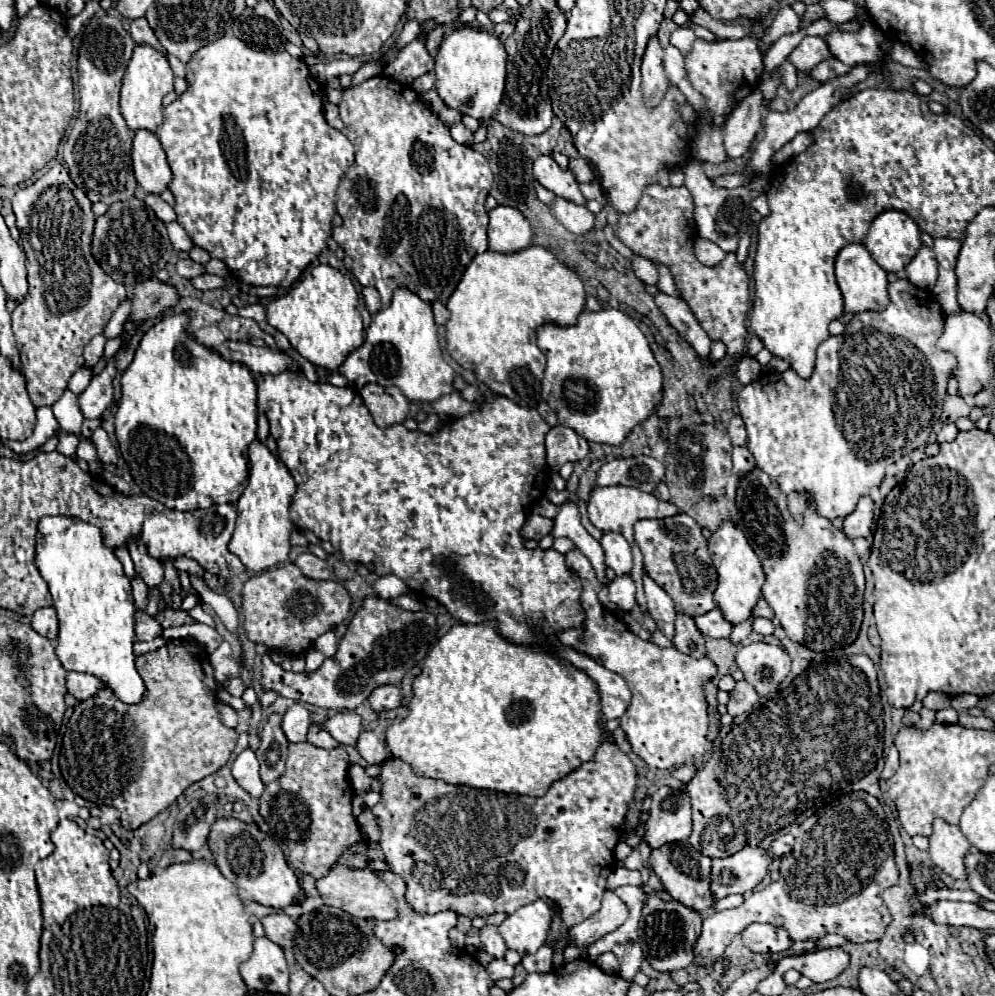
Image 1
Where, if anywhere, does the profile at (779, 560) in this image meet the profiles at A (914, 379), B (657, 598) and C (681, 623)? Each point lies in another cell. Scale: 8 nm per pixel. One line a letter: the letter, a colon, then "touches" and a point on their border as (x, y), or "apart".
A: touches (786, 501)
B: apart
C: apart

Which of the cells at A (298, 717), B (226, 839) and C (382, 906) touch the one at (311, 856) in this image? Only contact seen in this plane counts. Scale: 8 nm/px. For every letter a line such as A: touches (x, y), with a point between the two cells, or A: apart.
A: touches (297, 742)
B: touches (286, 860)
C: touches (327, 873)

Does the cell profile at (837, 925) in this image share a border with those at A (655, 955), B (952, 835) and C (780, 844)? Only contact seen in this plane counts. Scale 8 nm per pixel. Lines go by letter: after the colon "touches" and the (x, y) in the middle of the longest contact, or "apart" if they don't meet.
A: touches (698, 936)
B: apart
C: touches (791, 849)

